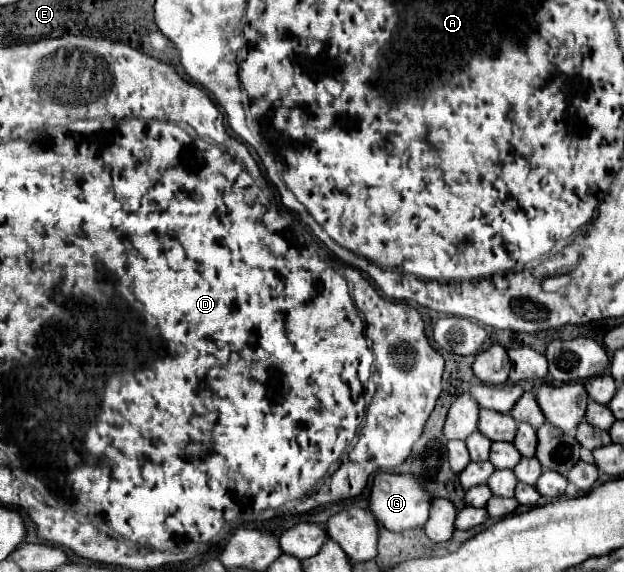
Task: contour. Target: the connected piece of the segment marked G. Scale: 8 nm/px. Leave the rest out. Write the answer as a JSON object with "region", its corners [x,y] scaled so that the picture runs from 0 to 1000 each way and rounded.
{"region":[[[604,827],[598,837],[598,851],[595,851],[595,897],[601,900],[601,907],[620,921],[623,928],[652,928],[652,925],[668,925],[678,921],[688,907],[688,893],[691,893],[691,869],[684,865],[684,858],[678,858],[678,848],[671,844],[671,837],[665,837],[665,830],[652,830],[652,827]]]}

